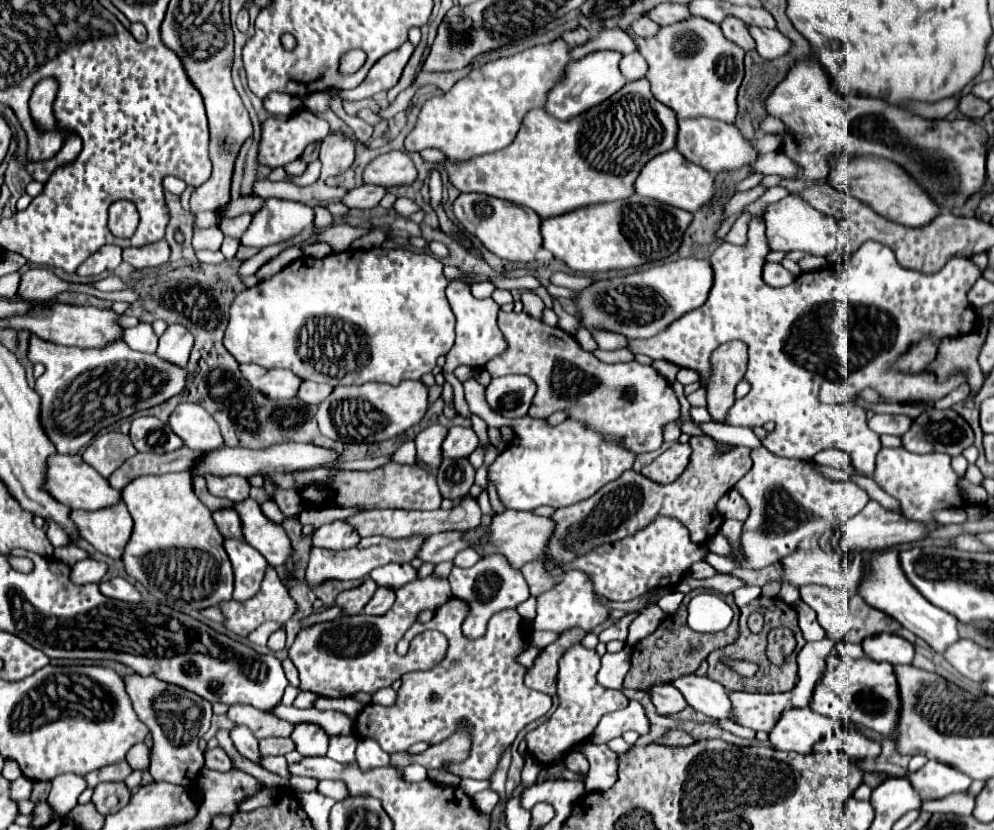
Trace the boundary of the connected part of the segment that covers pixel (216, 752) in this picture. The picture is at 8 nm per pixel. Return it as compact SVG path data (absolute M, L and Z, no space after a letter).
M222 748L206 750L206 752L204 752L204 758L206 758L206 766L212 768L212 770L228 772L228 770L232 768L232 760L230 760L230 756L228 756Z

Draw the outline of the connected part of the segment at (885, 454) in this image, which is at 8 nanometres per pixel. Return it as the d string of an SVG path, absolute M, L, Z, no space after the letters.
M882 448L876 460L876 482L880 482L890 496L902 502L902 512L908 520L920 524L936 522L934 512L938 510L968 506L968 500L962 498L962 490L958 490L958 474L952 470L948 454L930 452L920 456L904 448Z

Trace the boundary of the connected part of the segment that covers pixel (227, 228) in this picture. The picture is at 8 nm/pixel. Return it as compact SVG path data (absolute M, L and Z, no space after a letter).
M242 214L233 218L222 217L219 228L225 236L240 240L252 220L252 214Z

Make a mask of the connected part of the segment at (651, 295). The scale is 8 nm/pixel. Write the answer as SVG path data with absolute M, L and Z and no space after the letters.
M682 258L664 266L654 266L644 272L598 280L576 292L576 318L588 330L608 330L624 334L630 340L652 338L666 330L674 320L686 312L700 308L712 288L712 268L708 260Z

